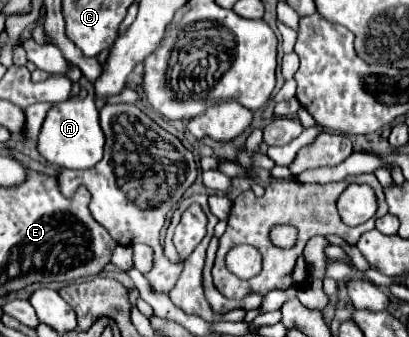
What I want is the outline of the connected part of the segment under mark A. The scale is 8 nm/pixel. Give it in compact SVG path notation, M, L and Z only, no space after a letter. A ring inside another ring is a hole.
M87 95L85 99L69 99L53 105L47 113L45 123L41 127L37 149L49 161L65 169L91 169L103 159L103 145L105 135L99 125L99 111L95 109L93 97Z

